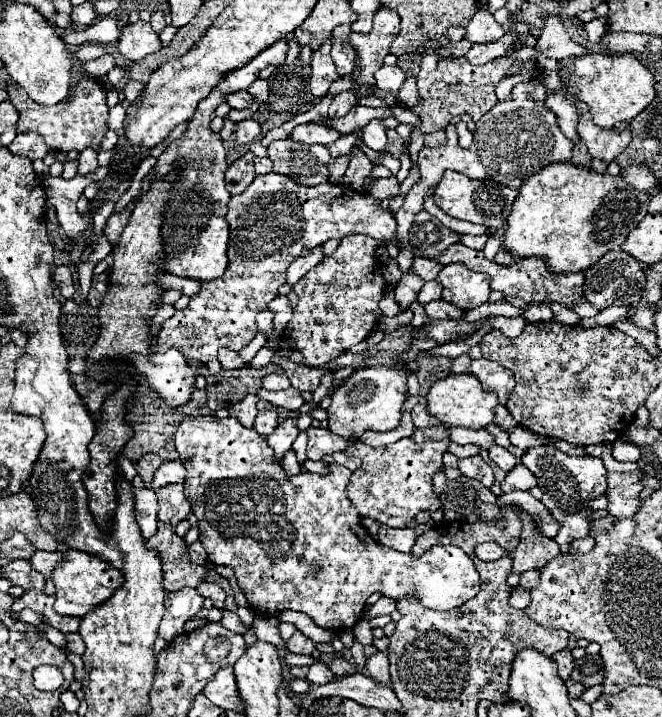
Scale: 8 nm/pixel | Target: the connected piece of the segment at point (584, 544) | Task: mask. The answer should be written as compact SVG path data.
M587 536L587 538L573 540L573 542L569 544L569 550L571 550L571 554L585 554L585 552L589 552L593 546L595 546L595 540L593 540L591 536Z

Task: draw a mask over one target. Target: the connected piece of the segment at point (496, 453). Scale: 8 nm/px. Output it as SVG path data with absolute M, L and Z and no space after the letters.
M493 446L491 450L489 450L489 458L491 458L491 462L495 462L501 470L505 470L505 472L509 472L515 464L517 464L517 460L515 460L515 456L507 450L507 448L503 448L503 446Z

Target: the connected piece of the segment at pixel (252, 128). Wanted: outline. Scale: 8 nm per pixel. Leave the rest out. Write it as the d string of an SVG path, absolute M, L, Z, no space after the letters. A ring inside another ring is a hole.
M241 120L235 122L235 138L241 144L247 144L251 140L255 140L261 134L261 126L255 120Z

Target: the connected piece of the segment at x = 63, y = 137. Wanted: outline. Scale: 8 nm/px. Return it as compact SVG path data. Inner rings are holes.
M87 76L79 78L77 84L71 88L73 96L67 96L63 102L55 106L37 104L35 100L29 98L29 94L19 84L7 84L5 90L13 106L19 110L17 132L37 132L39 136L43 136L45 144L51 150L61 150L61 152L69 152L69 150L81 152L85 148L93 148L93 150L101 148L101 140L107 132L107 116L109 116L109 108L105 104L105 88L101 80L87 78Z

